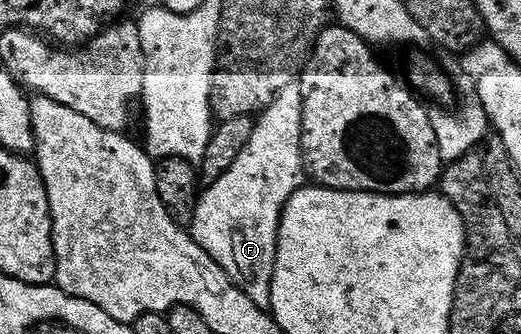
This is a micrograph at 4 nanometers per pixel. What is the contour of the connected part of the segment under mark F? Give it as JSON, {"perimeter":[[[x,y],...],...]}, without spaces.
{"perimeter":[[[293,83],[281,91],[274,103],[270,103],[263,113],[255,118],[250,135],[250,143],[242,147],[234,167],[226,171],[217,181],[211,182],[201,192],[196,203],[196,214],[190,226],[192,238],[204,248],[206,255],[226,271],[226,275],[244,294],[258,303],[258,307],[271,310],[272,280],[278,251],[278,231],[280,216],[284,214],[286,203],[301,188],[305,180],[304,152],[302,151],[302,91]]]}

